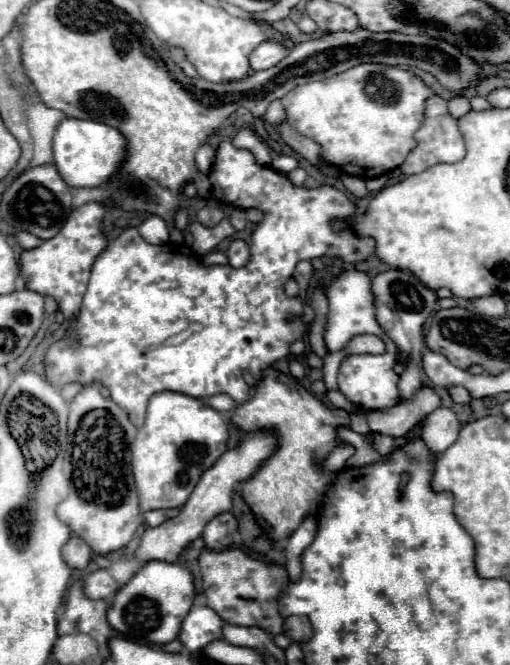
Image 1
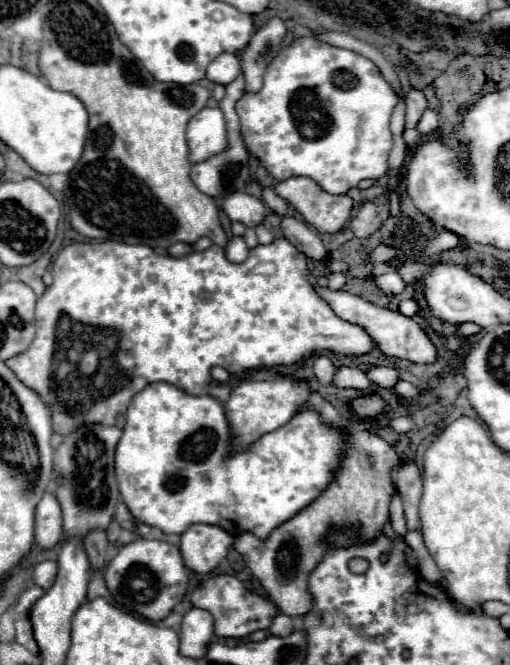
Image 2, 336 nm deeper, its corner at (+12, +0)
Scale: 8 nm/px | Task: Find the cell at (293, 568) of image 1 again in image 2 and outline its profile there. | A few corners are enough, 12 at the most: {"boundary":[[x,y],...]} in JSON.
{"boundary":[[278,614],[270,626],[274,636],[294,632],[292,618]]}

